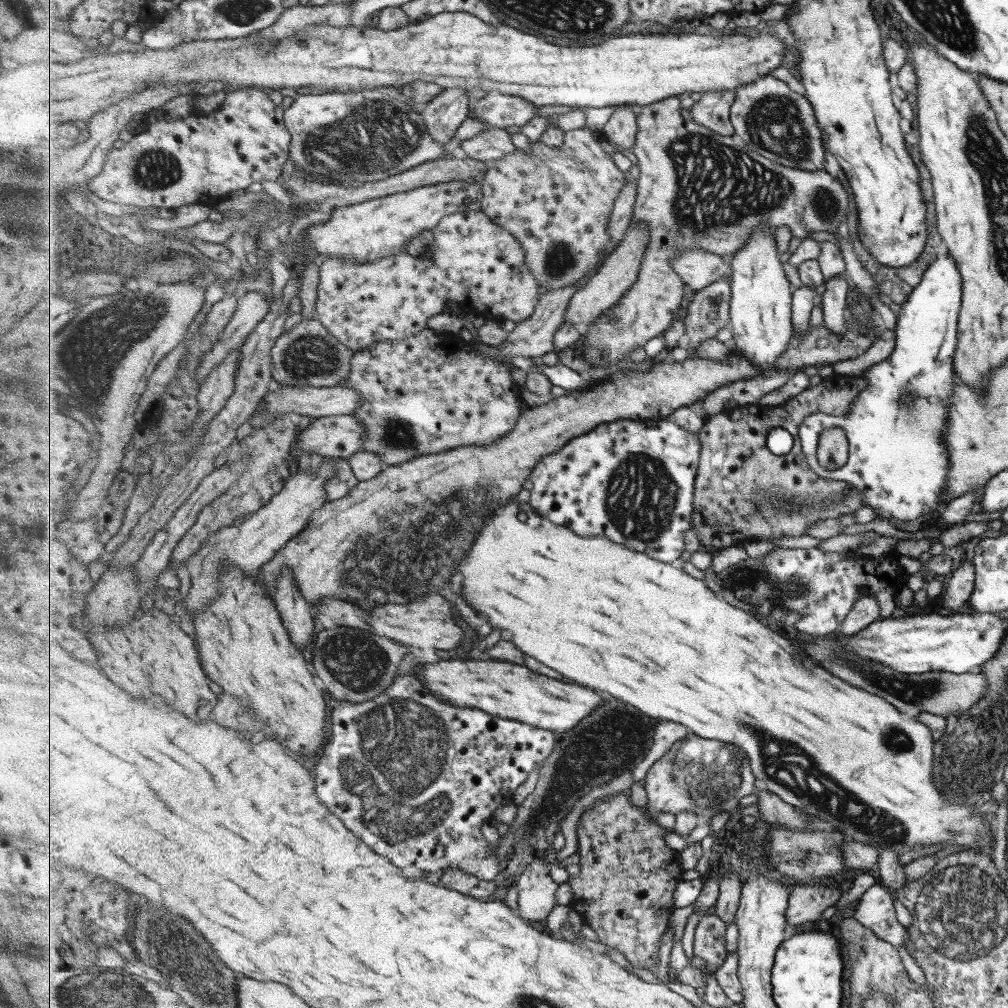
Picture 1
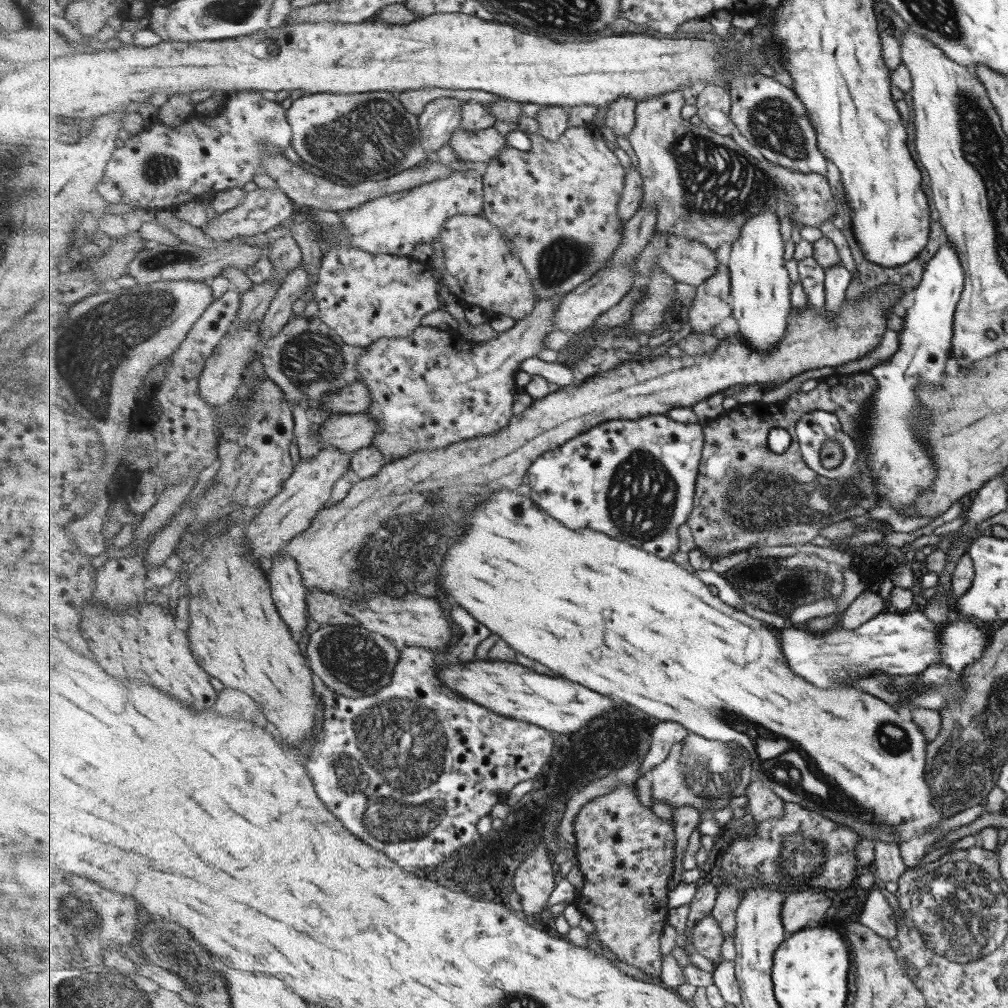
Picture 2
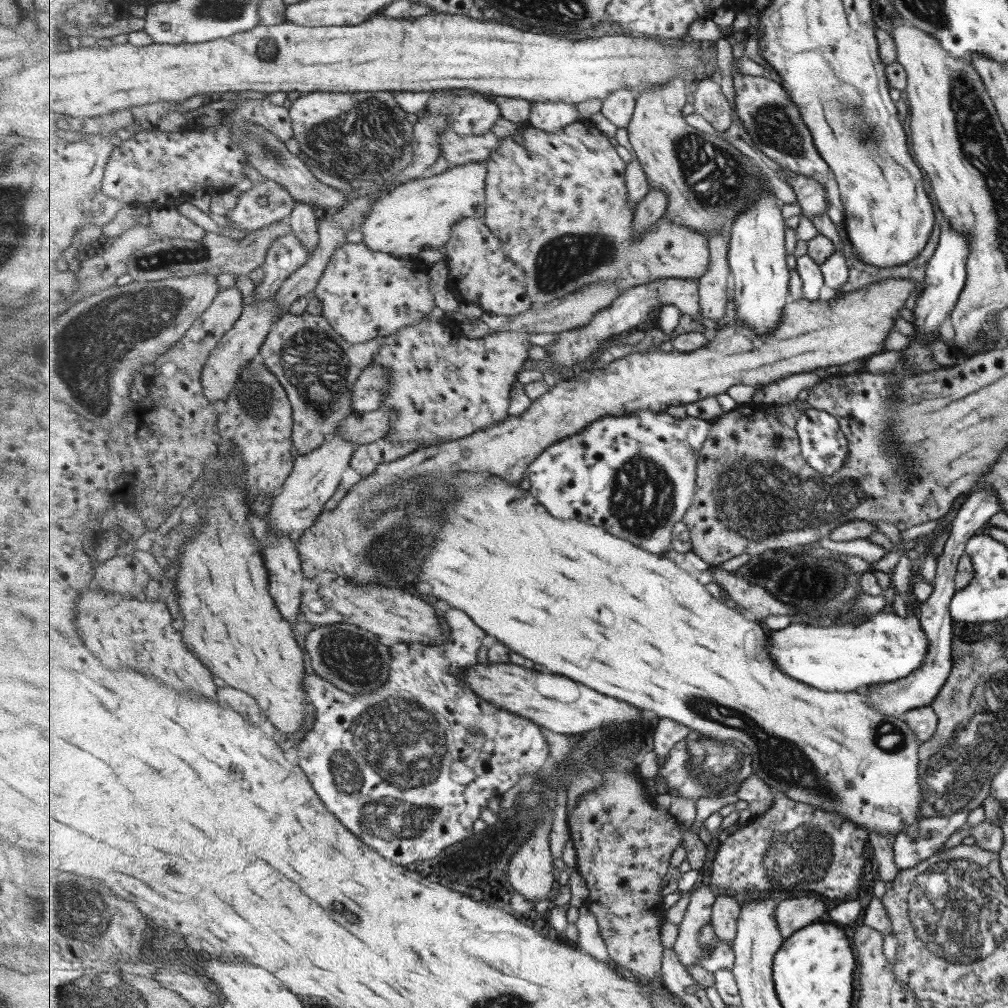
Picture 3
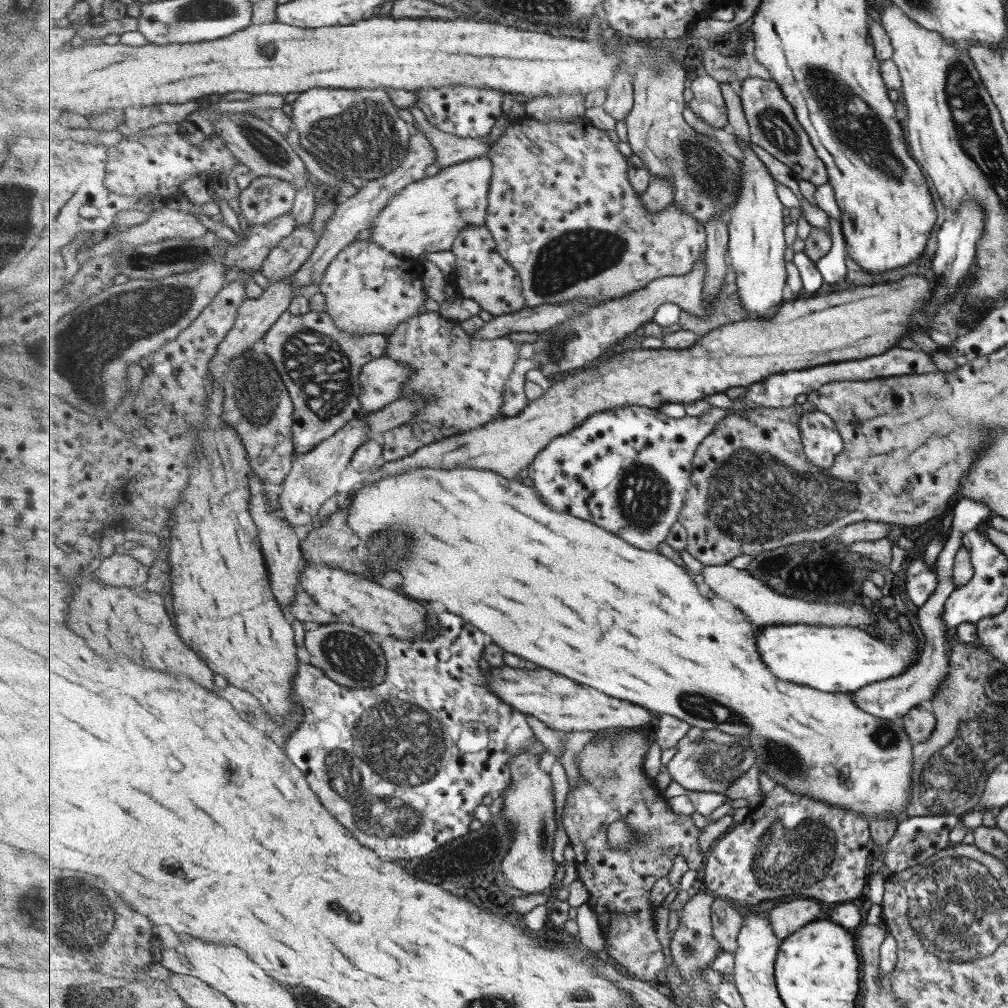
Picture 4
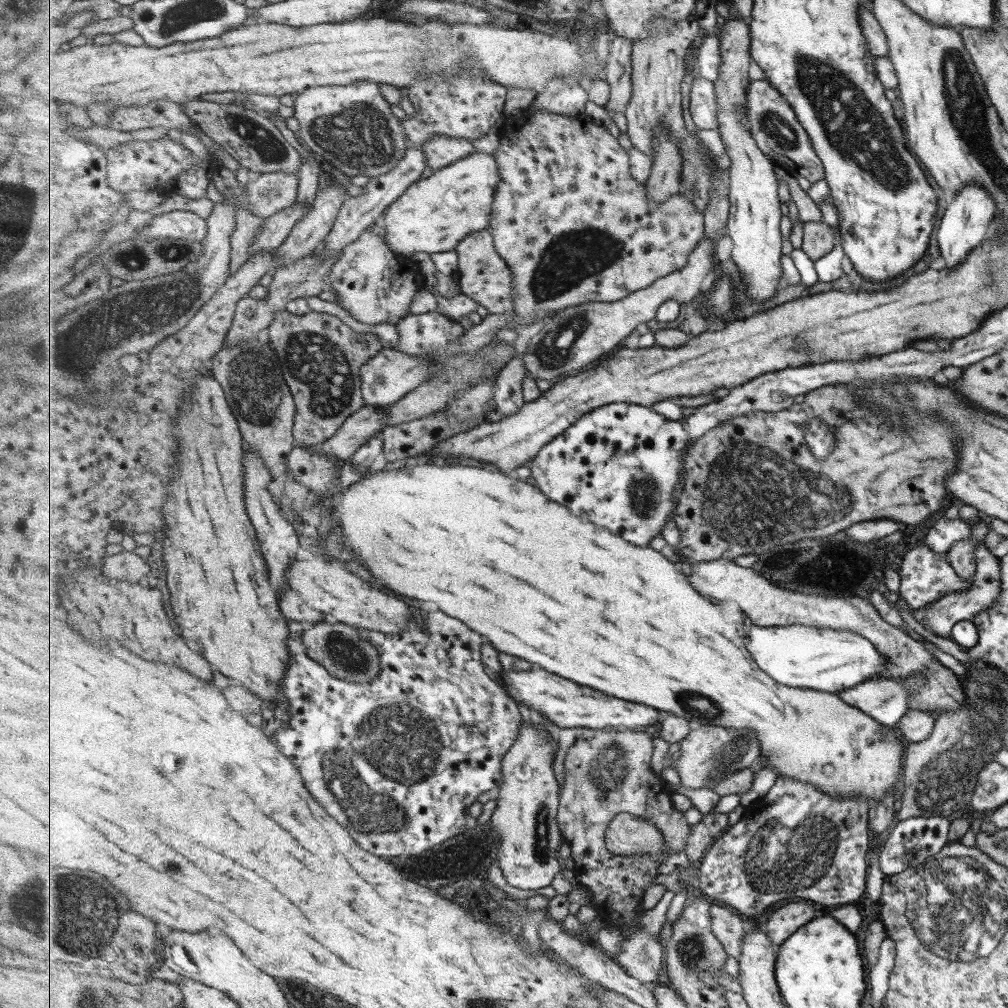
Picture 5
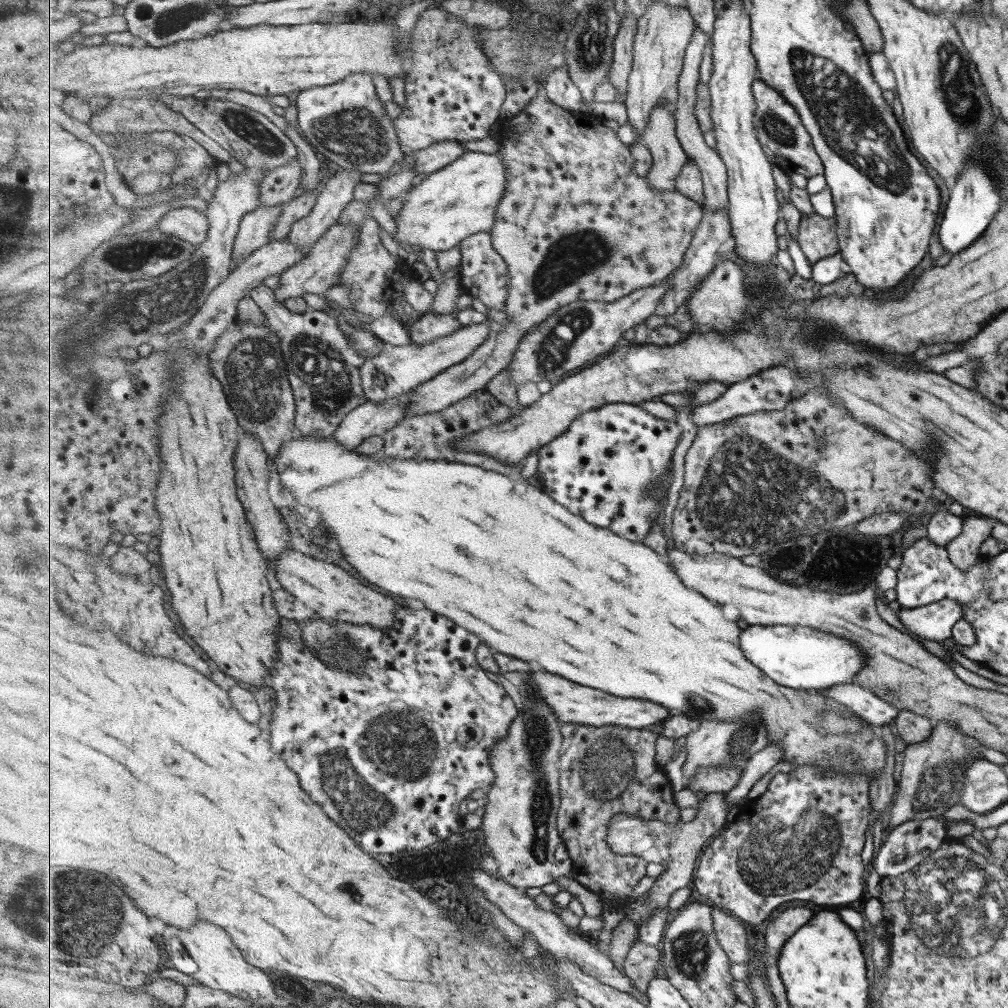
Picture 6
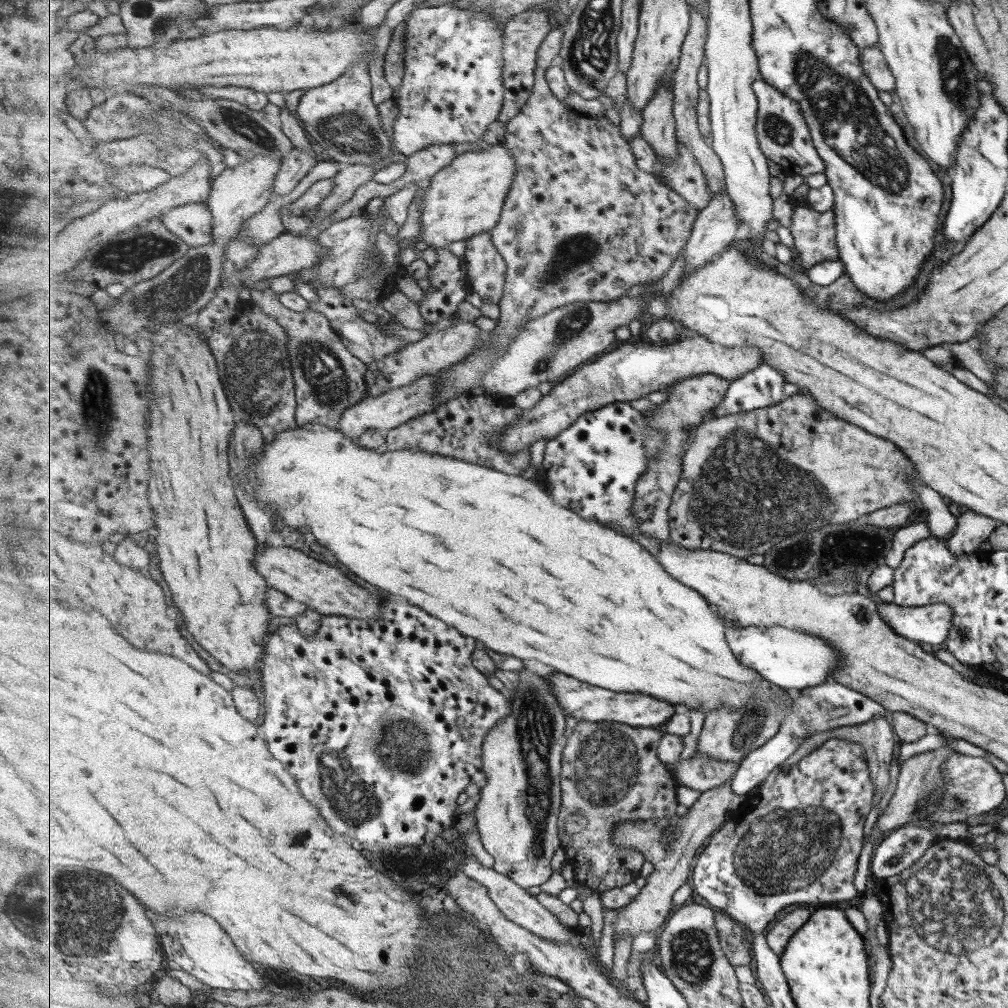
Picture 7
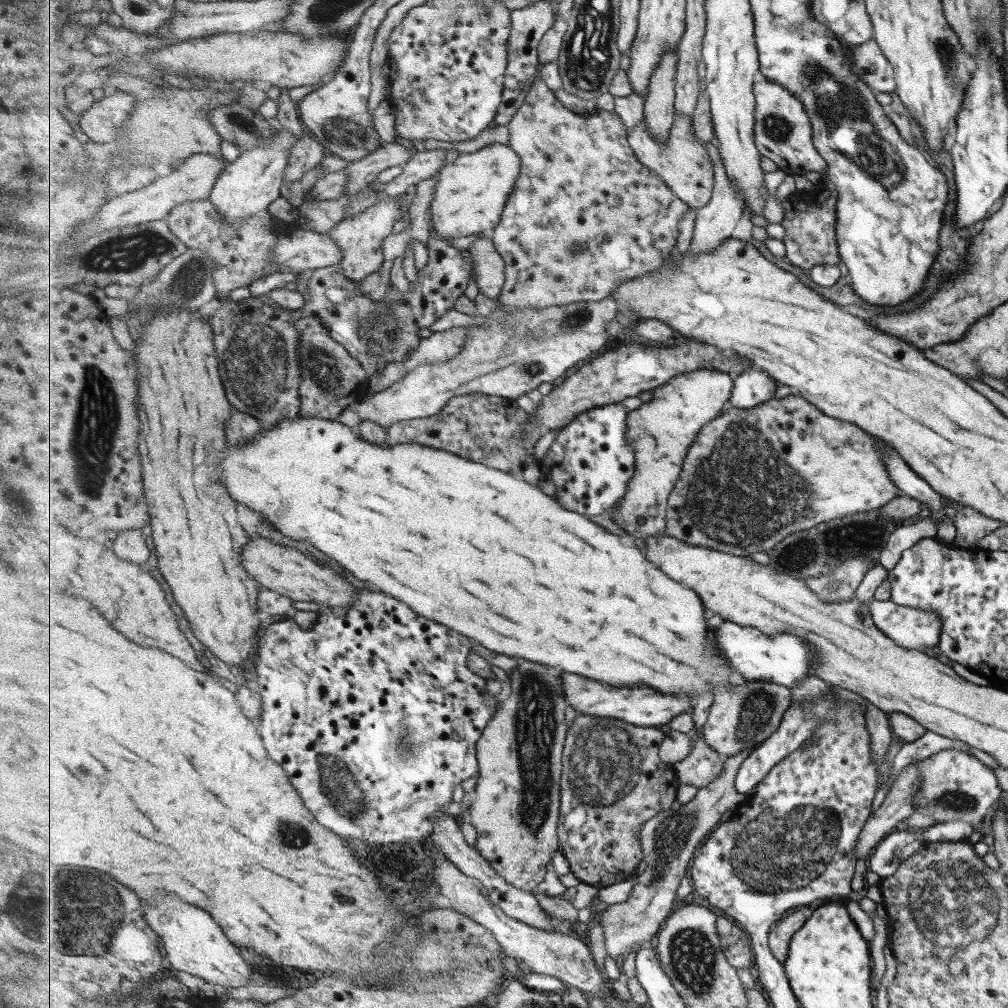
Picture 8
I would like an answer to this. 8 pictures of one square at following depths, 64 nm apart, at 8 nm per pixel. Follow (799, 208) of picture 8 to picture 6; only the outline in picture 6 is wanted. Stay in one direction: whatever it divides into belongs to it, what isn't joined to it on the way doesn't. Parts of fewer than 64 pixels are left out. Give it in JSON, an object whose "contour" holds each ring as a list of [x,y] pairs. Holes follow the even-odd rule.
{"contour":[[[815,212],[801,214],[798,242],[811,265],[821,258],[831,257],[831,254],[838,252],[834,218],[823,218]]]}

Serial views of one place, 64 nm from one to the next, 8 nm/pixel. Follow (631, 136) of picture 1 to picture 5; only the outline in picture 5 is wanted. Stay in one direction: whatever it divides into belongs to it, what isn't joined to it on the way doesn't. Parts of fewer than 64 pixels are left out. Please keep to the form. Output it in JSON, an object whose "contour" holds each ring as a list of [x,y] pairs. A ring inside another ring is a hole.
{"contour":[[[615,37],[607,61],[605,80],[611,85],[611,99],[606,108],[615,112],[625,113],[633,96],[633,44],[634,40],[631,38]]]}

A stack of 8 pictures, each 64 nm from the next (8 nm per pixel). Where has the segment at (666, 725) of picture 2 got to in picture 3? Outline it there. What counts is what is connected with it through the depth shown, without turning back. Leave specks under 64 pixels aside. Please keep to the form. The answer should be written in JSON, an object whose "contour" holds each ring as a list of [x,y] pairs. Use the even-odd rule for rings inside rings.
{"contour":[[[663,718],[659,722],[659,726],[655,729],[653,735],[653,747],[654,754],[659,755],[659,762],[661,765],[668,759],[673,748],[685,738],[689,736],[691,729],[688,726],[679,724],[677,720],[671,720],[671,718]]]}

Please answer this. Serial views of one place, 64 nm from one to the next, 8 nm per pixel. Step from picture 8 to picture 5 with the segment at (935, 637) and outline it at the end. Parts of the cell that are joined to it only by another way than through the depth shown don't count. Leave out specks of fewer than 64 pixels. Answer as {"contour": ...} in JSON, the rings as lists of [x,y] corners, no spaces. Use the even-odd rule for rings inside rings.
{"contour":[[[982,540],[975,541],[973,556],[975,556],[976,569],[973,574],[973,581],[967,589],[947,593],[947,595],[943,595],[932,602],[932,606],[927,609],[911,610],[911,614],[917,622],[937,637],[949,638],[951,628],[956,623],[973,621],[977,614],[987,611],[992,605],[995,605],[995,600],[999,596],[999,557],[989,553]]]}

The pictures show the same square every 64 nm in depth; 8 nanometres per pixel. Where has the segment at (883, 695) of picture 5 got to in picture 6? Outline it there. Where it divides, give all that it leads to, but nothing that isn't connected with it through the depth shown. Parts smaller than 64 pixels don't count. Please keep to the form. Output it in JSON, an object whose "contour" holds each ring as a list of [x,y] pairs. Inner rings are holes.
{"contour":[[[855,683],[839,684],[831,686],[828,690],[815,690],[811,693],[825,695],[835,702],[855,711],[863,721],[871,723],[874,727],[881,724],[891,725],[897,712],[891,701],[885,701],[869,691],[867,688]]]}

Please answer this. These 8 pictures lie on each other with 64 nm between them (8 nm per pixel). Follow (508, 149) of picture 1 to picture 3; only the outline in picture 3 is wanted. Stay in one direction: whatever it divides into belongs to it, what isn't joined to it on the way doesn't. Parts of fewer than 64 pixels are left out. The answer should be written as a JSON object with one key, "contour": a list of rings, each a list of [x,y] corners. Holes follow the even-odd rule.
{"contour":[[[449,130],[442,135],[442,155],[450,166],[483,163],[491,158],[491,151],[501,144],[501,138],[491,131],[482,136],[462,136]]]}

